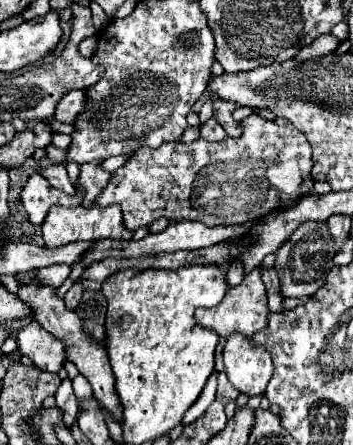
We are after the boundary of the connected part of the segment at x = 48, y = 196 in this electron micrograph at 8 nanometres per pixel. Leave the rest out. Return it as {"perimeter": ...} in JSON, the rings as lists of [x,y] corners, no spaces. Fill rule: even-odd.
{"perimeter":[[[35,173],[33,177],[29,177],[29,181],[25,183],[25,187],[21,191],[21,201],[29,213],[31,224],[35,226],[40,226],[43,223],[49,207],[53,207],[53,205],[75,207],[75,205],[82,203],[85,195],[82,189],[82,192],[76,192],[74,197],[69,196],[61,189],[51,187],[49,181],[41,173]],[[29,185],[31,185],[31,193],[29,193]]]}

